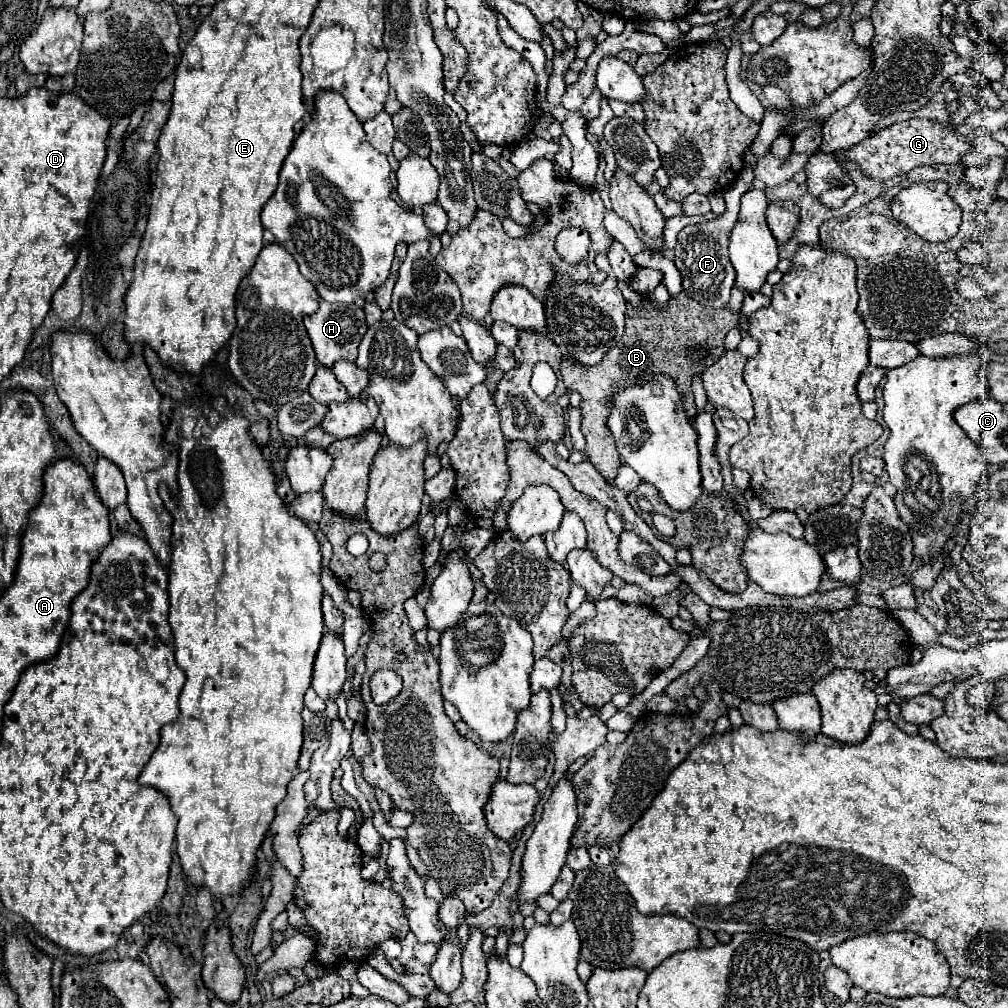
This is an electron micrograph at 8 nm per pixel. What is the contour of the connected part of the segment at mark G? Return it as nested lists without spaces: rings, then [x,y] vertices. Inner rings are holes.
[[[960,90],[957,92],[960,106],[951,115],[947,125],[943,125],[939,121],[931,121],[931,119],[919,119],[919,117],[889,125],[889,127],[877,131],[875,135],[863,139],[861,143],[851,145],[849,149],[845,149],[843,157],[839,157],[839,163],[845,169],[847,169],[849,163],[857,165],[859,171],[865,177],[873,179],[875,183],[885,183],[885,181],[889,181],[893,177],[909,173],[915,167],[921,167],[921,165],[937,165],[937,163],[965,165],[963,163],[963,155],[969,153],[973,149],[973,145],[967,141],[965,135],[957,133],[953,127],[961,125],[967,116],[980,108],[971,96]]]

